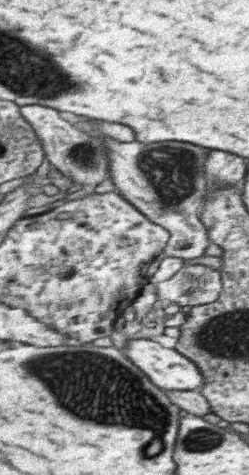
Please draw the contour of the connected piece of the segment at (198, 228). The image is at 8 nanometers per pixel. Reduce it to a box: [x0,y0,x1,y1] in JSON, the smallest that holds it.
[92,131,212,260]

